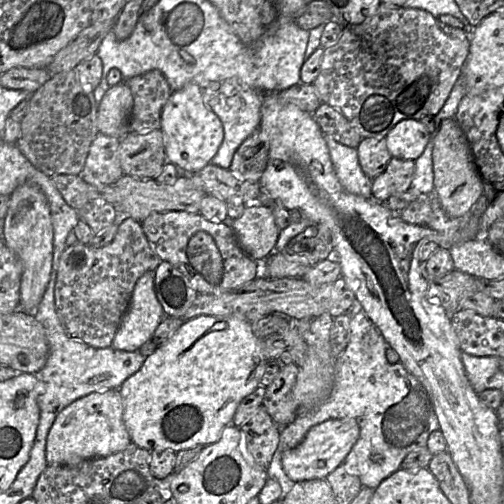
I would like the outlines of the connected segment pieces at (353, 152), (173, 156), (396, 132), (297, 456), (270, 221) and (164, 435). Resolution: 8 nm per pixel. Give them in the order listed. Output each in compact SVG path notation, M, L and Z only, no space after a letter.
M324 135L330 160L342 187L349 193L371 198L371 181L362 171L356 148L350 148Z
M188 83L180 90L172 92L162 109L160 130L164 135L167 162L174 164L183 174L193 174L208 165L216 155L224 138L223 125L220 119L205 104L200 88L195 83Z
M404 120L387 134L385 144L391 158L415 161L423 152L430 136L419 120Z
M353 418L331 419L313 426L296 447L282 453L281 465L285 474L294 483L325 479L342 465L359 433L359 425Z
M245 207L243 214L232 221L231 228L241 248L255 261L264 261L275 251L280 231L271 208Z
M209 315L185 321L119 388L123 402L123 422L131 442L149 452L156 449L179 452L216 443L223 428L232 423L242 399L259 386L266 363L262 356L261 341L254 335L251 323L236 317Z

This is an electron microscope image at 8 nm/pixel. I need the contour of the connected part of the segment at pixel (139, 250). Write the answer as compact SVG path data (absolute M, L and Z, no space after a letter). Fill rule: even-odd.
M120 216L118 224L115 238L102 248L94 249L78 241L66 247L57 270L54 288L56 314L69 336L95 348L112 346L136 282L162 262L147 240L141 222Z

